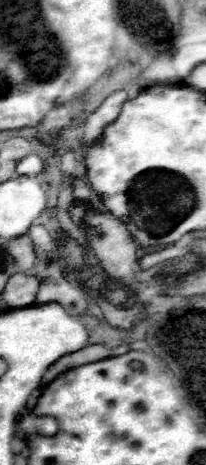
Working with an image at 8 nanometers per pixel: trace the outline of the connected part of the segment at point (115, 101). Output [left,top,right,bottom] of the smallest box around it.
[84,91,126,143]

